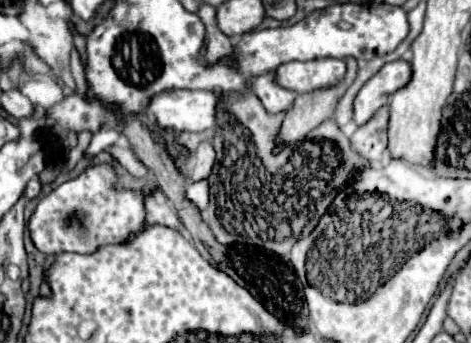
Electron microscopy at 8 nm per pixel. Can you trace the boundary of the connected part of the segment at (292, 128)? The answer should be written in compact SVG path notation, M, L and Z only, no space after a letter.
M345 59L349 71L345 79L333 87L333 91L315 91L313 95L299 95L293 103L293 107L287 111L281 129L275 137L275 147L273 153L283 151L287 145L295 141L303 141L307 133L311 133L315 127L319 127L325 119L333 117L335 105L345 95L347 87L355 81L357 77L357 61L355 59Z

